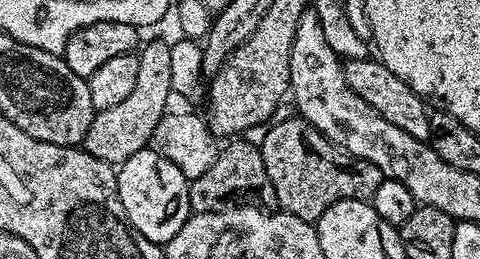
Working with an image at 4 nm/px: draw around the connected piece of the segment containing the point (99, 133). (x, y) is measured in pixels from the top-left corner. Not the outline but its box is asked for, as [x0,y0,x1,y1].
[82,41,173,167]

